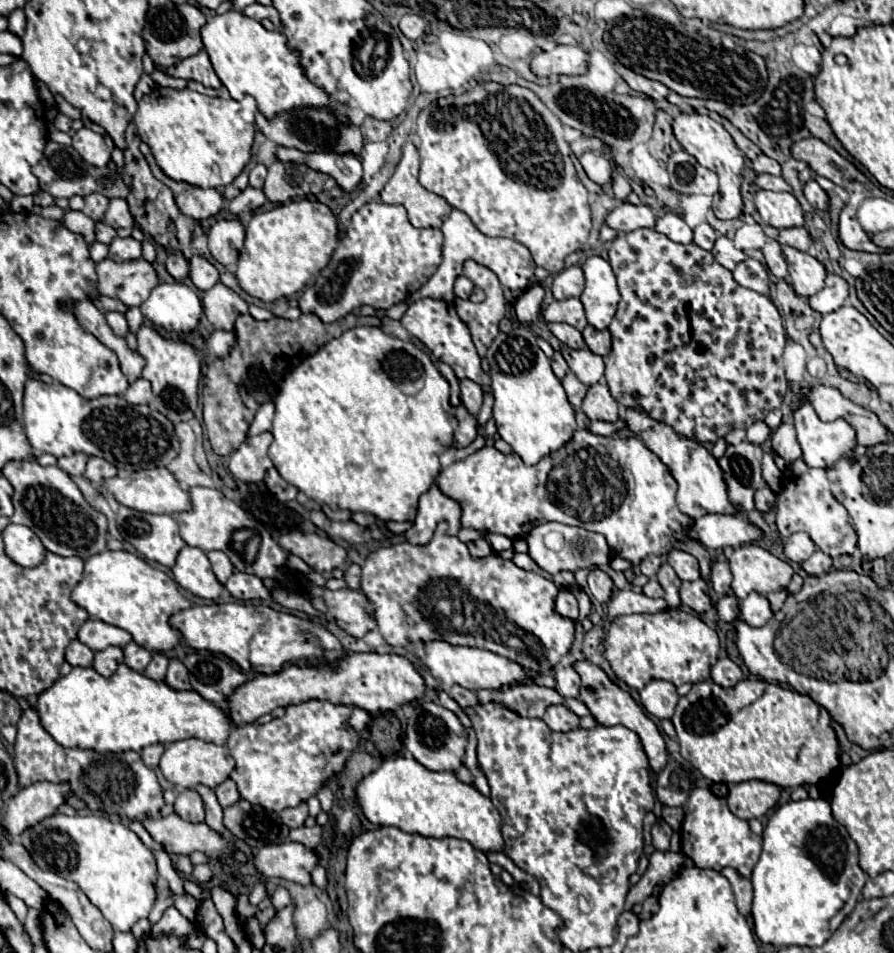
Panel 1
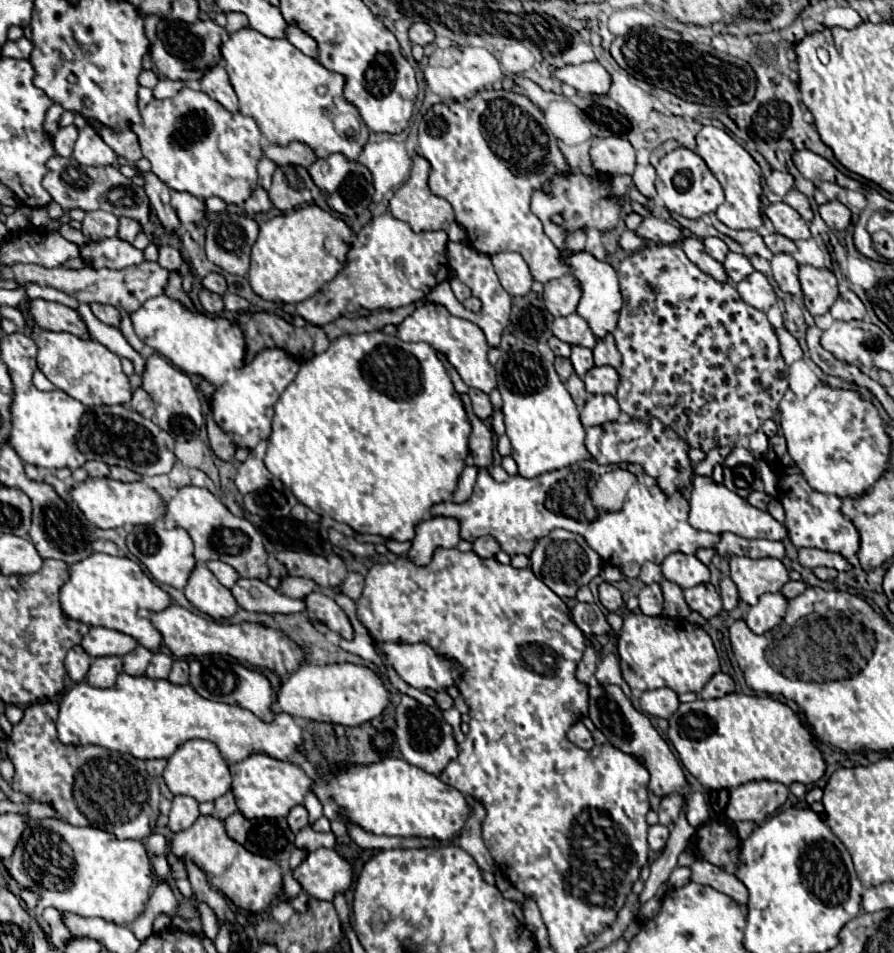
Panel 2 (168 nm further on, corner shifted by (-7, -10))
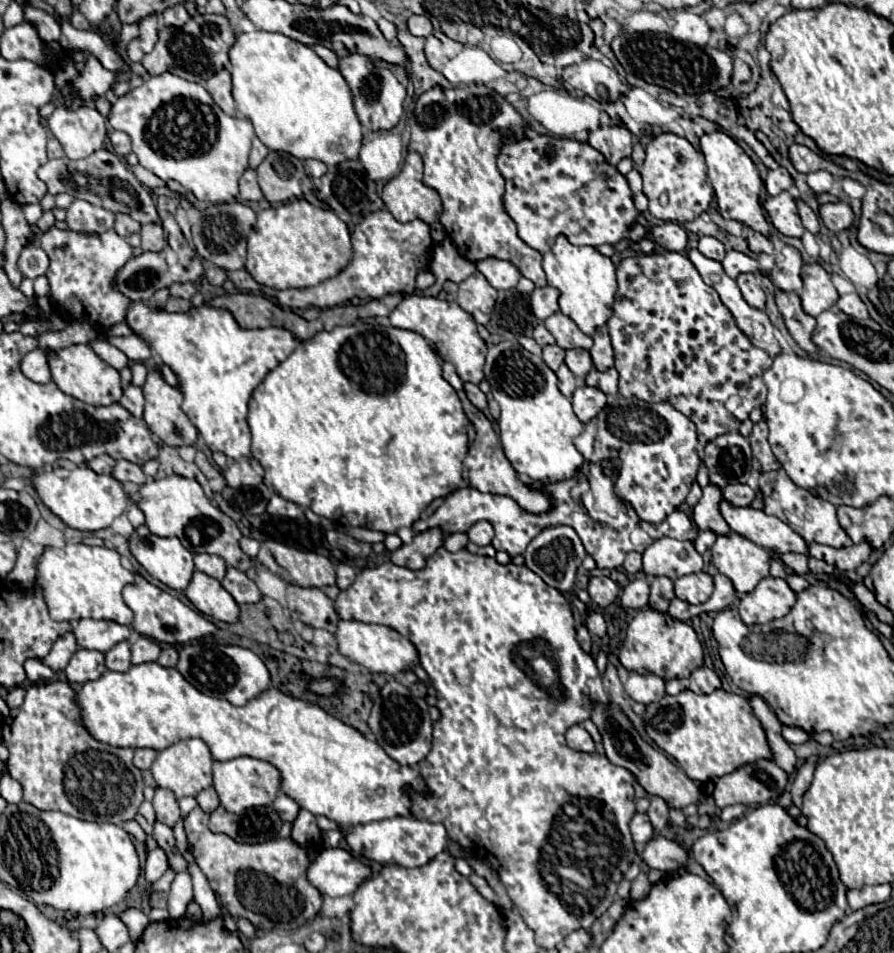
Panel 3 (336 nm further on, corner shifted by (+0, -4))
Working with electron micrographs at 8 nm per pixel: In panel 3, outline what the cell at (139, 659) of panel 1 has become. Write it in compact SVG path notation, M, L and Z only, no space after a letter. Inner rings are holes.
M129 641L117 643L113 649L105 653L105 665L111 671L127 671L131 667L131 649Z

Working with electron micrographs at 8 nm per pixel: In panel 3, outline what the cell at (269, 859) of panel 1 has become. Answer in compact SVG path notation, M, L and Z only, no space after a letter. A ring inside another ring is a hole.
M319 849L317 859L307 869L307 879L327 897L353 895L357 885L371 875L369 867L345 849Z

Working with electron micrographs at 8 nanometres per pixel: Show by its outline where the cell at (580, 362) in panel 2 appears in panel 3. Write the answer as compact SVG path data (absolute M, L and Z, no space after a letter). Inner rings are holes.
M569 349L565 355L565 363L577 379L583 379L593 369L593 361L587 349Z

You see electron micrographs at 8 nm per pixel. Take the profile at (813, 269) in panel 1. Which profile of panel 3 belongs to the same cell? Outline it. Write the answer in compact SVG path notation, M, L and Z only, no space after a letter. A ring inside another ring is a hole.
M805 263L801 269L801 279L803 279L801 305L805 313L809 313L811 317L817 317L819 313L835 305L839 295L831 283L831 275L821 265Z

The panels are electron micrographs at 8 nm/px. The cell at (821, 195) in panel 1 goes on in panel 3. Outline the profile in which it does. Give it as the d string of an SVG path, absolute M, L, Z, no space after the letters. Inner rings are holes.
M825 203L825 205L821 205L819 213L821 213L825 227L831 231L847 229L853 223L853 211L845 203Z

